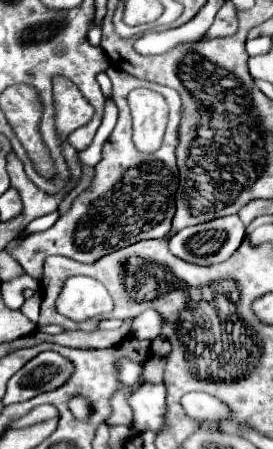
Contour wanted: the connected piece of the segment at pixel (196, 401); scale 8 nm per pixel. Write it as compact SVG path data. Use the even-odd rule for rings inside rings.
M188 393L182 397L182 407L188 417L200 419L200 421L212 421L212 423L224 423L230 419L230 409L224 405L224 401L208 395L208 393Z

